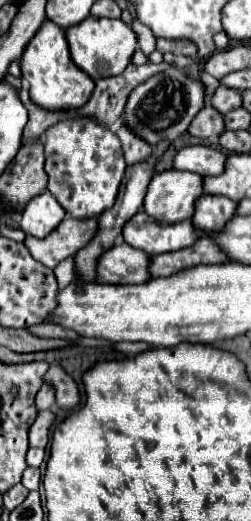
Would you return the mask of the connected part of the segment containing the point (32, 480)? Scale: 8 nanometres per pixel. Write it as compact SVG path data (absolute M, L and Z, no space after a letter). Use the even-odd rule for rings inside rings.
M29 467L29 469L25 471L25 475L23 475L23 481L21 481L21 483L23 483L29 491L35 491L35 489L39 489L39 477L41 477L39 469Z

